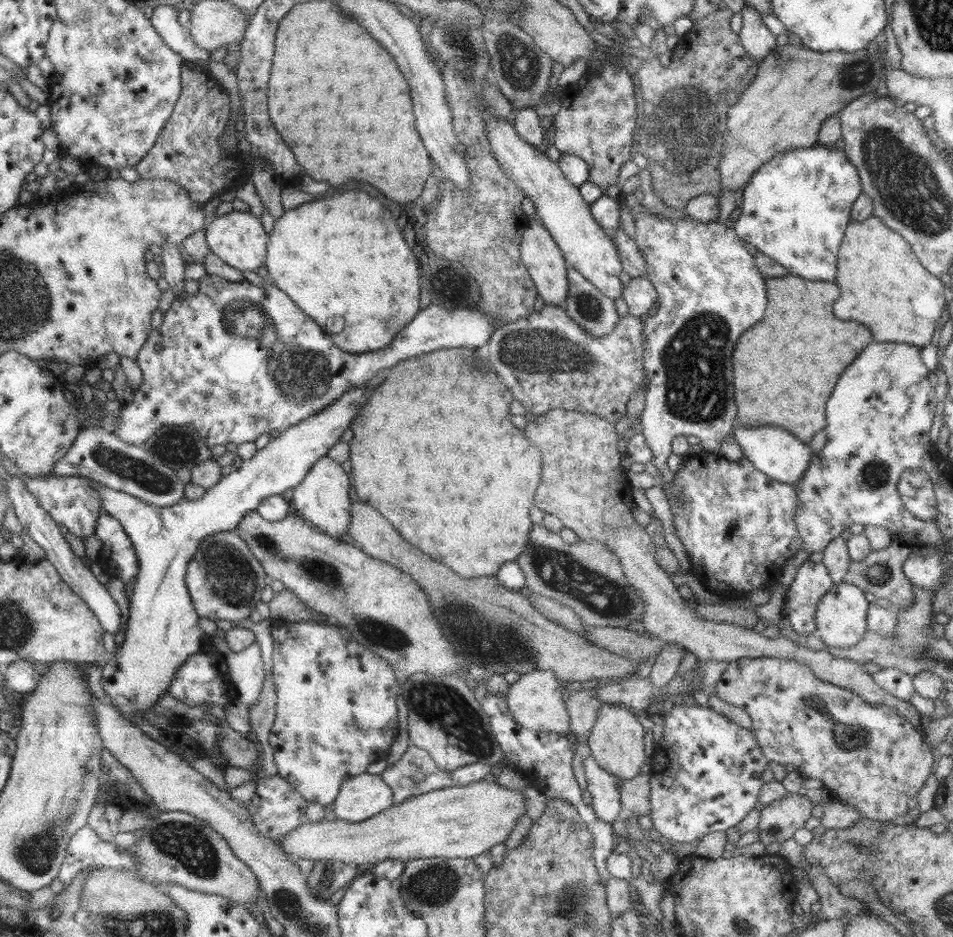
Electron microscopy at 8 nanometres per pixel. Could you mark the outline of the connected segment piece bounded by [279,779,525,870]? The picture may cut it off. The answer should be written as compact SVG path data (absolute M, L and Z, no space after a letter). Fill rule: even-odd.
M479 780L467 785L441 788L440 790L426 792L421 795L411 796L402 804L392 805L390 808L367 818L359 823L336 819L333 821L321 820L320 822L305 822L291 830L279 845L292 860L310 860L316 862L344 862L354 864L362 870L378 864L386 858L393 858L402 864L410 860L428 857L465 858L490 851L490 848L505 842L510 836L518 819L525 813L524 790L515 791L499 785L495 780Z

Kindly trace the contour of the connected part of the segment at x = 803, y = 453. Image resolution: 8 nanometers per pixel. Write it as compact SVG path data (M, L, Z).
M736 422L734 436L732 437L740 445L745 457L771 479L792 485L796 484L809 467L809 462L814 456L814 451L808 443L796 438L791 432L774 426L741 426Z

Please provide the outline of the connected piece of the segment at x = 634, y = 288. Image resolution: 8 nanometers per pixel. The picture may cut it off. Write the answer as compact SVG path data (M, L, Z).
M646 276L631 277L621 296L628 305L629 314L639 318L646 316L648 310L658 303L656 289Z

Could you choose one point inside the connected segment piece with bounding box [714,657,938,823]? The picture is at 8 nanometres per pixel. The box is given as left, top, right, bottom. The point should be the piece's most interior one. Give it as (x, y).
(873, 760)

